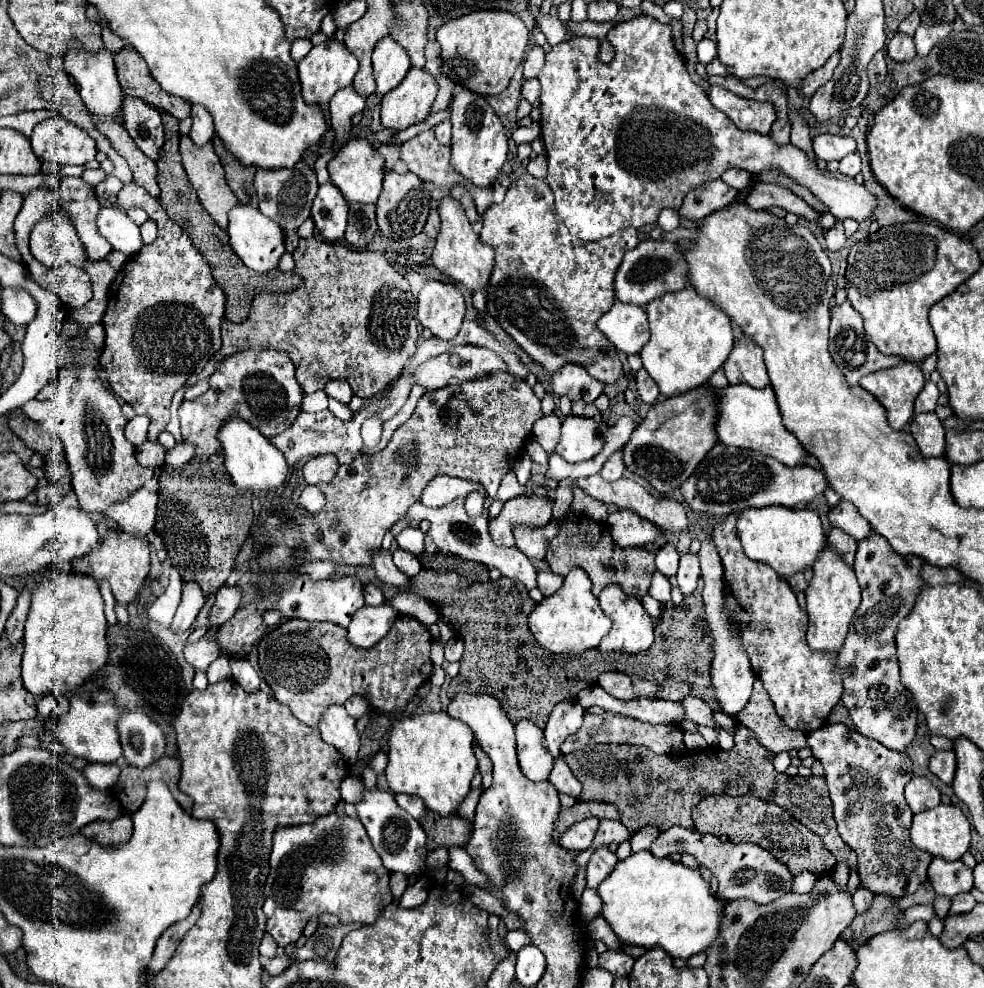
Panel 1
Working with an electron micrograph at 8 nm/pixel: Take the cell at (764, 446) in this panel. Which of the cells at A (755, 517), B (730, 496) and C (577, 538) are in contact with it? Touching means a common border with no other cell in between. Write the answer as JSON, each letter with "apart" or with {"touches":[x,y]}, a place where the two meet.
{"A":"apart","B":{"touches":[761,453]},"C":"apart"}

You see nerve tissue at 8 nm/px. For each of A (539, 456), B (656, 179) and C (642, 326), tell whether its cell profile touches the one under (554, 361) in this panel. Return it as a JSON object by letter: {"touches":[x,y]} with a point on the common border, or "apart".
{"A":"apart","B":{"touches":[568,228]},"C":{"touches":[602,331]}}

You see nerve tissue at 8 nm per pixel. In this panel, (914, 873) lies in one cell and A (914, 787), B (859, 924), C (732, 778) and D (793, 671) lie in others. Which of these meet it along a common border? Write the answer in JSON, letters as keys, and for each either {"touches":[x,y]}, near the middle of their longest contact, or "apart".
{"A":{"touches":[904,796]},"B":{"touches":[886,894]},"C":{"touches":[842,838]},"D":{"touches":[817,729]}}

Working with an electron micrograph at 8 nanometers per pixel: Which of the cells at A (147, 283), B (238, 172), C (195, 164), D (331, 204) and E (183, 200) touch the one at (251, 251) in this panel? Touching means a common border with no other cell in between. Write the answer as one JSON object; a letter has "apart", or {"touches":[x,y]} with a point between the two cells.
{"A":"apart","B":{"touches":[249,205]},"C":{"touches":[227,214]},"D":"apart","E":{"touches":[241,259]}}

